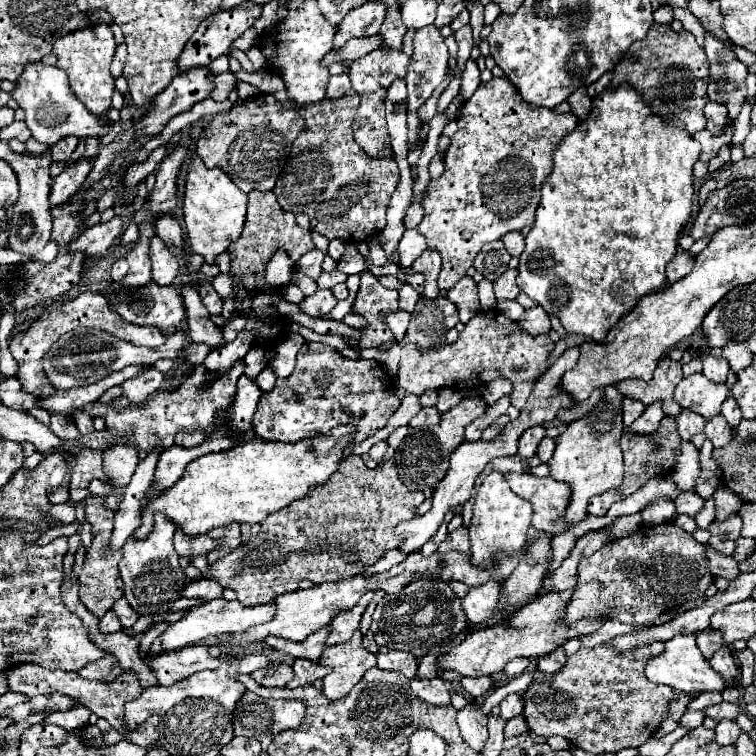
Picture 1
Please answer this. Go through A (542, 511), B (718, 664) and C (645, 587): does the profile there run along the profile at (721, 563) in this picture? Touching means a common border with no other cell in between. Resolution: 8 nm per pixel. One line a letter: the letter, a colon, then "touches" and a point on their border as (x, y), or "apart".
A: apart
B: apart
C: touches (708, 562)

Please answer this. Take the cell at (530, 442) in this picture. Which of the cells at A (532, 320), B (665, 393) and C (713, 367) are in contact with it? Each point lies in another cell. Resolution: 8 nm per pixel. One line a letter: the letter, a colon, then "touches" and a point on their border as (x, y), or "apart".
A: apart
B: apart
C: apart

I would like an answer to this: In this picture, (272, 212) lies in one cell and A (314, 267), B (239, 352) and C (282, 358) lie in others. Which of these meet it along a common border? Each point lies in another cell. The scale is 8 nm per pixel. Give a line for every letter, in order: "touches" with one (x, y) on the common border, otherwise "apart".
A: touches (306, 252)
B: touches (252, 334)
C: touches (279, 340)

